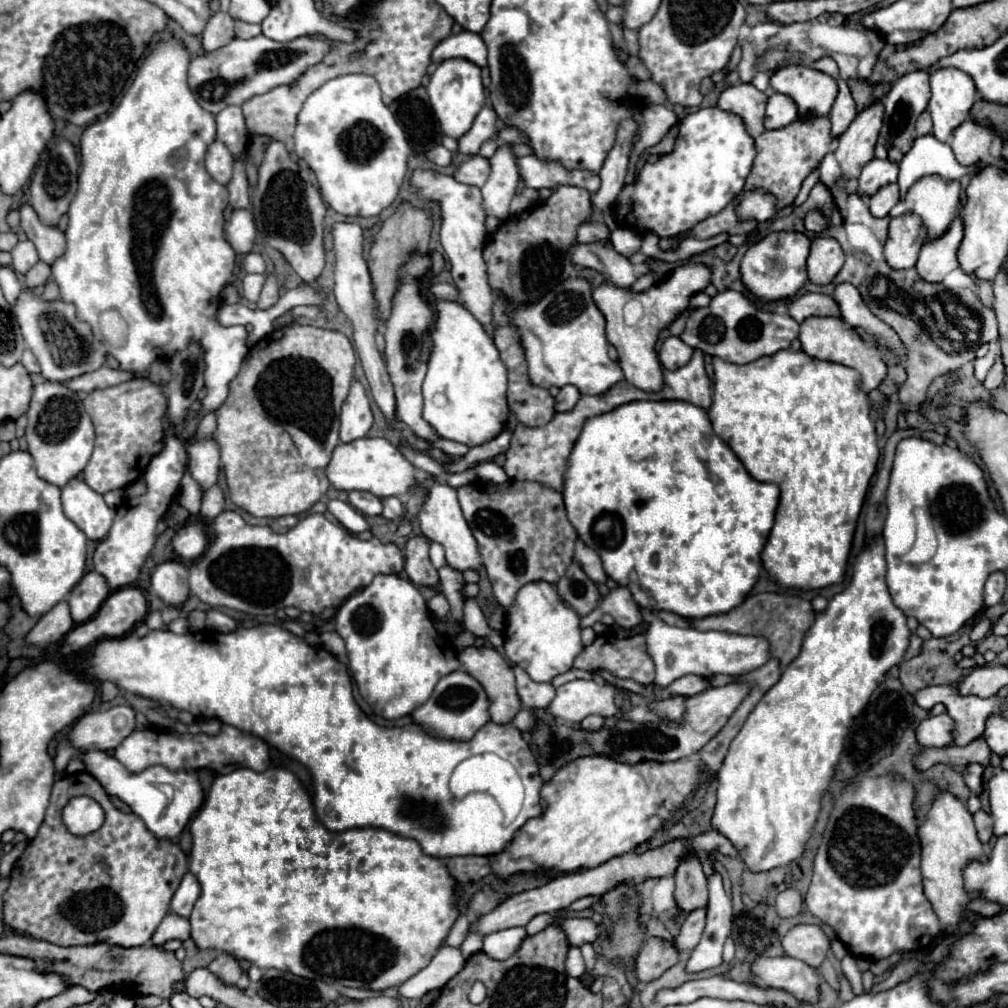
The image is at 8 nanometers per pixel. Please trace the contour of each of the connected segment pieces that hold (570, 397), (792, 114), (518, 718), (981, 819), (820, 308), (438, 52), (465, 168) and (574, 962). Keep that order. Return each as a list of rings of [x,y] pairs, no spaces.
[[[563,386],[561,390],[559,390],[559,394],[557,394],[557,404],[555,404],[555,410],[557,412],[567,412],[567,410],[571,410],[577,402],[579,402],[579,398],[581,398],[581,392],[575,388],[575,386]]]
[[[779,92],[771,94],[767,102],[767,114],[765,114],[765,128],[777,130],[783,128],[799,118],[799,110],[795,108],[795,102],[789,96],[783,96]]]
[[[519,710],[517,714],[515,714],[515,718],[511,720],[511,724],[515,726],[515,728],[519,728],[519,730],[531,730],[533,728],[533,724],[535,724],[535,718],[533,718],[533,714],[529,712],[529,710]]]
[[[979,810],[979,812],[973,814],[973,820],[975,820],[975,828],[977,828],[979,840],[981,840],[983,844],[989,842],[989,838],[993,836],[993,820],[991,820],[991,816],[989,816],[987,812]]]
[[[803,294],[789,304],[789,316],[803,322],[809,316],[839,316],[839,306],[827,294]]]
[[[463,30],[439,42],[439,46],[433,50],[433,62],[441,62],[447,58],[465,58],[483,68],[487,66],[487,48],[479,34]]]
[[[471,156],[465,160],[461,166],[455,170],[455,180],[461,184],[471,184],[471,186],[483,186],[487,182],[487,176],[491,172],[491,164],[483,156]]]
[[[571,946],[569,948],[567,960],[565,960],[565,968],[567,968],[567,974],[569,976],[575,976],[575,978],[579,978],[585,972],[585,962],[583,962],[581,950],[577,946]]]

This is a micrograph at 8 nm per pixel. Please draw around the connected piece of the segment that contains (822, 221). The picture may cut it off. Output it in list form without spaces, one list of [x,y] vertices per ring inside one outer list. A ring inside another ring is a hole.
[[[809,212],[807,218],[805,218],[805,228],[809,232],[821,232],[829,226],[829,220],[825,216],[821,216],[819,212]]]

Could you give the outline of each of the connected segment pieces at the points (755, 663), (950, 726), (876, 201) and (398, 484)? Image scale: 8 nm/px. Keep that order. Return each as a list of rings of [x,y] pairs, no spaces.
[[[641,608],[641,614],[643,614],[643,624],[647,626],[643,632],[647,654],[651,656],[657,672],[653,686],[657,688],[665,688],[667,684],[671,684],[673,680],[685,674],[697,674],[705,678],[711,678],[715,674],[745,674],[763,666],[769,660],[769,642],[765,638],[739,636],[739,634],[717,632],[717,630],[699,632],[693,628],[669,626],[647,608]]]
[[[927,716],[917,726],[917,742],[925,748],[947,748],[955,740],[955,722],[951,716]]]
[[[887,184],[887,188],[879,188],[875,196],[869,200],[869,210],[873,216],[883,218],[889,214],[889,210],[899,202],[899,186],[897,184]]]
[[[359,438],[351,444],[337,444],[331,462],[325,468],[329,484],[337,490],[365,490],[379,498],[403,496],[417,482],[415,466],[385,438]]]

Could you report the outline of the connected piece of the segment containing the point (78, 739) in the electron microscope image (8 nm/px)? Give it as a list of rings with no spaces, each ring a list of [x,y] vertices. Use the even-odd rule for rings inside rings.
[[[119,704],[103,712],[89,712],[77,720],[71,728],[71,744],[81,750],[115,750],[131,732],[135,730],[135,710],[131,706]]]

